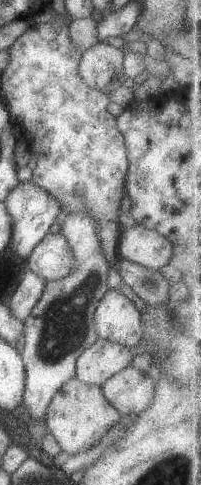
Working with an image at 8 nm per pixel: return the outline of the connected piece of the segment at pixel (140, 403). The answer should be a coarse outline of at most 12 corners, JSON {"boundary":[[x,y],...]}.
{"boundary":[[125,367],[99,388],[122,415],[150,407],[155,382]]}

